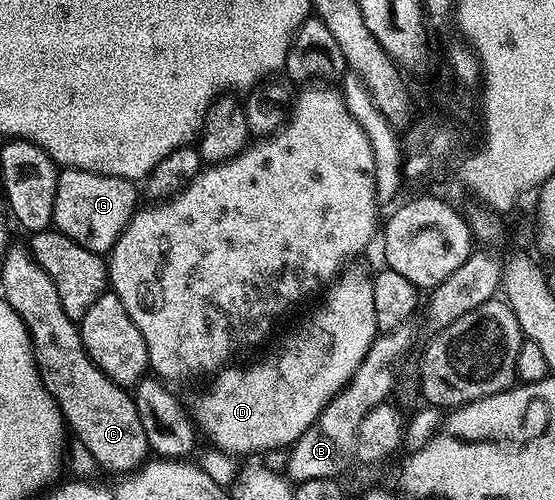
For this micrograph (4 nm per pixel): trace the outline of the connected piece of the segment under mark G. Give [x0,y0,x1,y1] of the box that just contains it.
[53,168,137,253]

